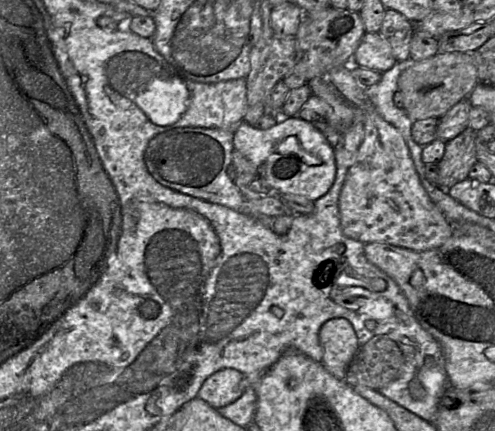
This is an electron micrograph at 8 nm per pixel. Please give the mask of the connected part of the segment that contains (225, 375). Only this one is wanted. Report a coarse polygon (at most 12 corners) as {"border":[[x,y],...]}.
{"border":[[222,369],[198,397],[218,409],[236,401],[247,377]]}

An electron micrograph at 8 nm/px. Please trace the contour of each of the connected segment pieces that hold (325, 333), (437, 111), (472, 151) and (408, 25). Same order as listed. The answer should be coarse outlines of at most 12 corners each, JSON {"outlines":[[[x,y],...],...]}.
{"outlines":[[[345,318],[319,331],[324,367],[345,379],[360,348]],[[438,52],[398,79],[415,122],[441,118],[479,84],[472,53]],[[476,131],[445,142],[438,186],[468,178],[476,158]],[[386,9],[379,33],[397,61],[410,59],[415,25]]]}

